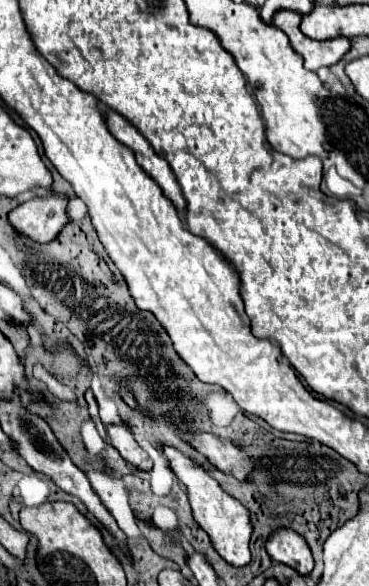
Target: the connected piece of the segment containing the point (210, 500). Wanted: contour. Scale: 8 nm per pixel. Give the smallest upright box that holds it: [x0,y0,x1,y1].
[161,445,251,567]

